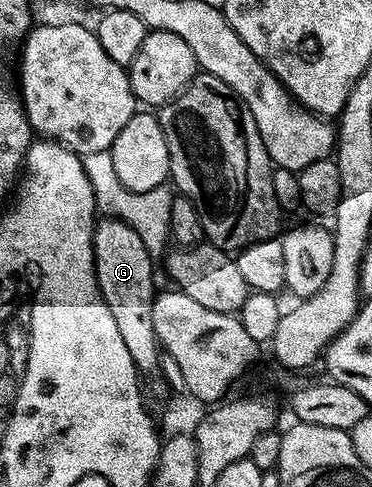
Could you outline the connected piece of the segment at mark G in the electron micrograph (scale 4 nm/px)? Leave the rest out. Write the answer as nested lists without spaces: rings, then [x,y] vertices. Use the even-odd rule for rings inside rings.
[[[106,216],[95,225],[94,267],[98,287],[104,304],[108,304],[108,312],[112,312],[112,320],[116,320],[116,328],[128,348],[128,356],[132,356],[134,367],[139,372],[158,370],[160,343],[152,324],[152,304],[156,293],[154,262],[148,248],[144,248],[144,240],[140,240],[128,224]]]

